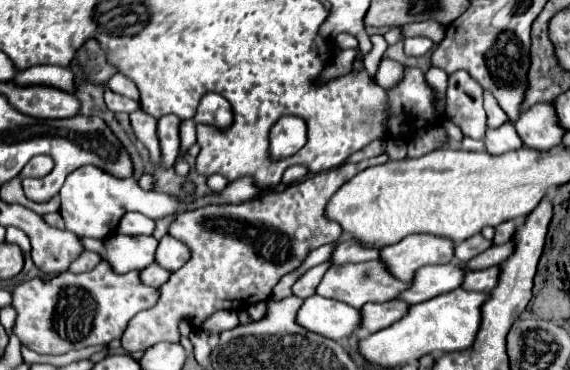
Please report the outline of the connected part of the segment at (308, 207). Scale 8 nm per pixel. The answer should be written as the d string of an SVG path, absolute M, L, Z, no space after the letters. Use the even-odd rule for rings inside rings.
M387 154L357 162L357 164L343 164L341 168L321 172L321 174L311 174L303 182L291 184L285 192L267 192L261 198L255 198L245 204L229 204L229 206L205 206L199 210L193 210L189 214L181 214L173 220L169 226L169 234L175 238L181 238L191 248L191 260L179 268L177 272L171 274L171 278L161 286L161 300L157 306L139 312L129 324L127 330L121 336L121 344L125 352L129 354L139 354L147 350L149 346L157 342L179 342L179 320L189 318L195 328L203 324L205 318L209 318L217 310L247 310L251 302L257 300L267 300L271 294L271 288L279 282L281 276L297 270L307 254L323 244L335 242L343 230L335 220L329 220L325 216L325 206L329 198L353 176L363 172L365 168L385 164L389 158Z

